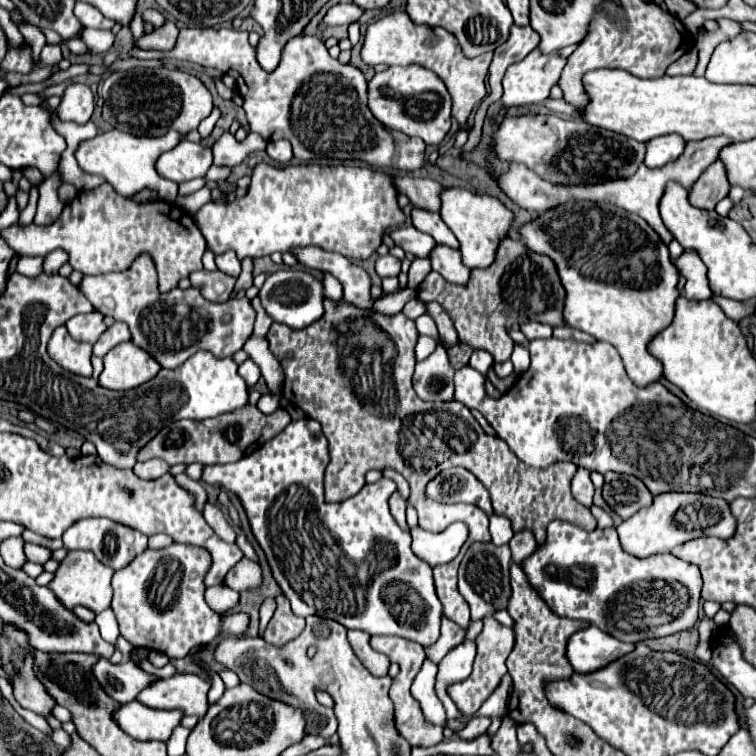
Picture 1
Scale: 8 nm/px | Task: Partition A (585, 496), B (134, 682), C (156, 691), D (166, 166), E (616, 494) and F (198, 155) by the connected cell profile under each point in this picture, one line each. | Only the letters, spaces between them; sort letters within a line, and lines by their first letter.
A
B
C
D F
E

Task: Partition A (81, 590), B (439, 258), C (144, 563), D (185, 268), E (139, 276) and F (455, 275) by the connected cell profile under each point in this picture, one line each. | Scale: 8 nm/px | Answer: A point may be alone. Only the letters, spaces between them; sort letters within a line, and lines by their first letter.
A
B F
C
D
E

